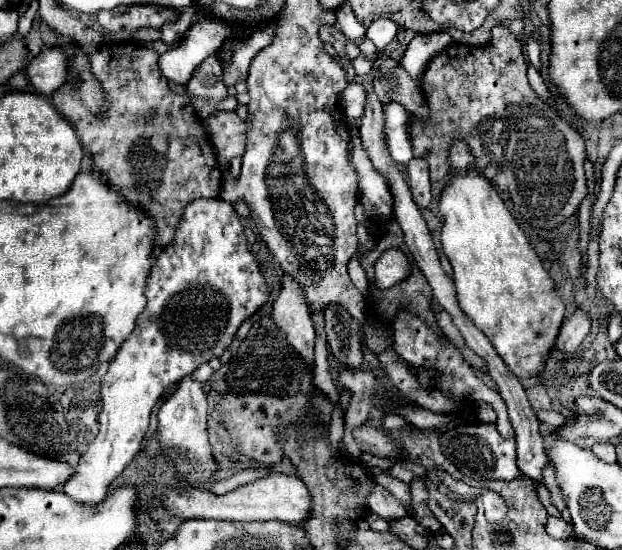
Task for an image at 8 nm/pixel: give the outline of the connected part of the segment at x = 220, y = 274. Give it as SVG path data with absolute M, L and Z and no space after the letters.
M220 198L196 200L186 206L174 240L160 252L148 274L144 294L148 304L102 378L98 436L62 486L80 504L104 502L108 486L138 454L150 412L162 392L200 364L220 358L242 322L270 302L270 286L252 256L244 226L232 204Z

